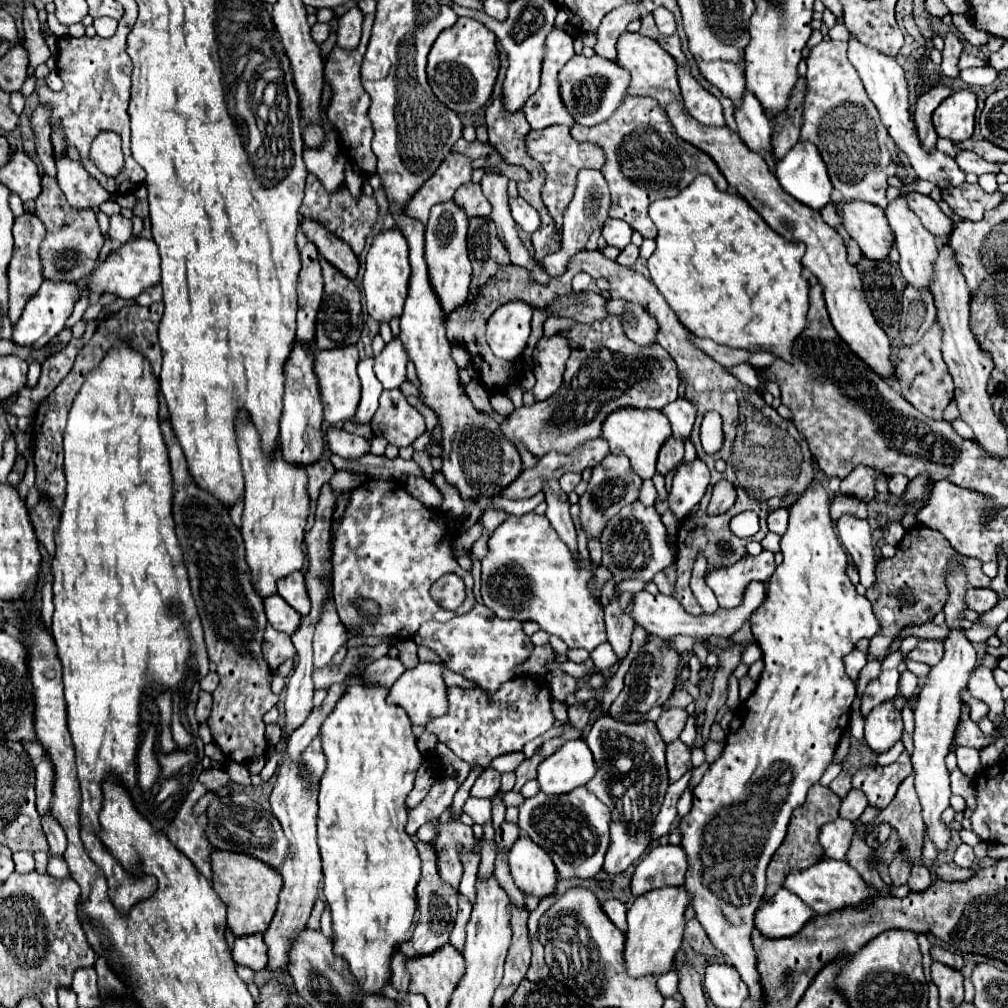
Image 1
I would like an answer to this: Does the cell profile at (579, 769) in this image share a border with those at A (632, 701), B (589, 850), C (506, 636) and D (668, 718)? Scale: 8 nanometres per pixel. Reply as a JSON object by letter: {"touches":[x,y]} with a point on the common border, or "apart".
{"A":"apart","B":{"touches":[561,793]},"C":"apart","D":"apart"}

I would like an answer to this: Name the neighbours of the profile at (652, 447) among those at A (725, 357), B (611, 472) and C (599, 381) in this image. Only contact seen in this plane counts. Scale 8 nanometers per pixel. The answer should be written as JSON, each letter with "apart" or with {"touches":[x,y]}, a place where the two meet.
{"A":"apart","B":{"touches":[629,463]},"C":{"touches":[623,408]}}

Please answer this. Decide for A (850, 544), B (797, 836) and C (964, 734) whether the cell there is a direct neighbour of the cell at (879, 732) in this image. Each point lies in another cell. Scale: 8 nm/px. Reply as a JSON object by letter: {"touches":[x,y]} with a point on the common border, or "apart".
{"A":"apart","B":"apart","C":"apart"}

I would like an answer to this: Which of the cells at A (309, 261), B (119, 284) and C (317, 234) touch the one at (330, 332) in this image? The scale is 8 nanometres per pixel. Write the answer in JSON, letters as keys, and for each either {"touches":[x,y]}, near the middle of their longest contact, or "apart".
{"A":{"touches":[321,298]},"B":"apart","C":{"touches":[336,268]}}

